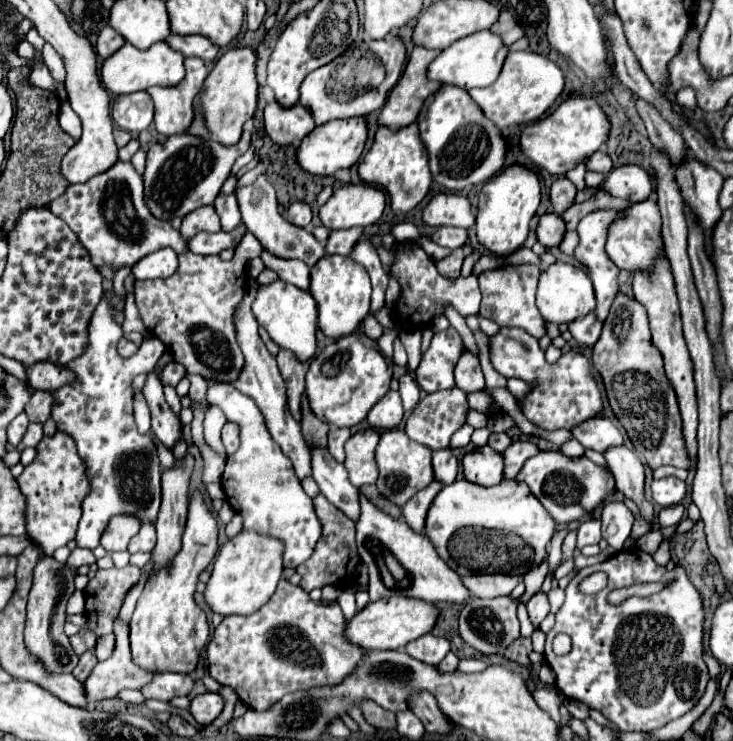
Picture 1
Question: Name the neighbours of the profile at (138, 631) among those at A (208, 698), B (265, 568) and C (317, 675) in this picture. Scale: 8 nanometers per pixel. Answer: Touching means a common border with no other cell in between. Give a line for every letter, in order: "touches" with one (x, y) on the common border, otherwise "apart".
A: apart
B: touches (215, 554)
C: touches (207, 644)

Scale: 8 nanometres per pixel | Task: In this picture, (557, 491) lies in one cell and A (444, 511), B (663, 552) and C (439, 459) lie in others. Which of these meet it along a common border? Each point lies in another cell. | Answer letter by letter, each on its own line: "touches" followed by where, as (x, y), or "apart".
A: touches (538, 500)
B: apart
C: apart

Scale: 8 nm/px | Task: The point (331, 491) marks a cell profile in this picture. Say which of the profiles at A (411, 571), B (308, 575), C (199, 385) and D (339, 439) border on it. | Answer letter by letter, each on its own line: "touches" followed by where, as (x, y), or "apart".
A: touches (360, 508)
B: touches (337, 508)
C: apart
D: touches (333, 457)

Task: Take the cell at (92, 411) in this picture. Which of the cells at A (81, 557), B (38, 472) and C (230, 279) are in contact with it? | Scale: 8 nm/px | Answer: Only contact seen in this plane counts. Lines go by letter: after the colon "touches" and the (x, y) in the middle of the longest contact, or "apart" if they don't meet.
A: touches (85, 547)
B: touches (85, 475)
C: touches (161, 341)

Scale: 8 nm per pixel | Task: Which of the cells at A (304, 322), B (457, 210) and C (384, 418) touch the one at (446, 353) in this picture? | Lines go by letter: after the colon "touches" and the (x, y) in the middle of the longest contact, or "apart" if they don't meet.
A: apart
B: apart
C: apart

